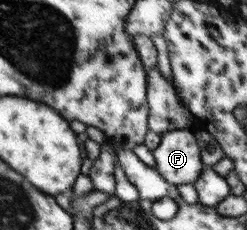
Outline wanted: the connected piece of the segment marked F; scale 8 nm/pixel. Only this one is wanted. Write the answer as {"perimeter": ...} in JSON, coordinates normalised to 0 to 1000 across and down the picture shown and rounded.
{"perimeter":[[[773,557],[652,583],[652,622],[619,670],[636,709],[623,730],[709,809],[781,800],[834,726]]]}

